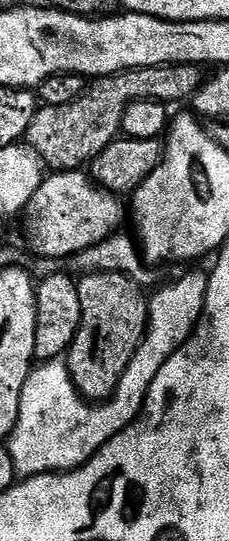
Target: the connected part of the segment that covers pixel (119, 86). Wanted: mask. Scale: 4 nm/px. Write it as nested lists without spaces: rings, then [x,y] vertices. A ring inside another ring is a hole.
[[[166,63],[160,67],[134,67],[116,75],[96,78],[81,97],[69,105],[46,105],[36,110],[25,136],[26,142],[43,158],[52,172],[86,168],[107,146],[120,138],[125,109],[139,99],[153,99],[164,105],[190,100],[205,82],[198,66]]]

